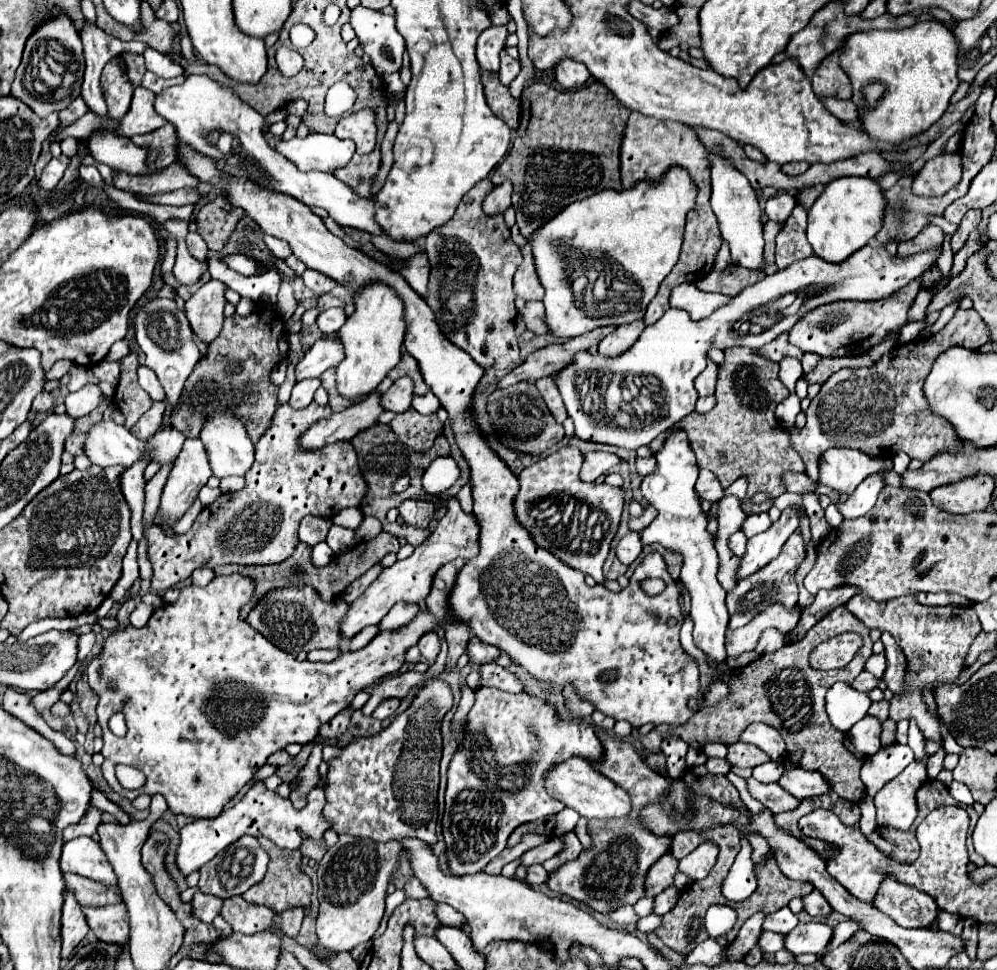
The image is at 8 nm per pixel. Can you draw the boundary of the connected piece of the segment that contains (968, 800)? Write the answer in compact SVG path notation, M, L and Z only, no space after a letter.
M953 781L953 783L949 785L949 791L951 791L951 795L953 795L959 803L965 803L965 805L973 805L973 803L975 803L973 797L971 797L971 793L969 793L969 789L967 789L963 783Z

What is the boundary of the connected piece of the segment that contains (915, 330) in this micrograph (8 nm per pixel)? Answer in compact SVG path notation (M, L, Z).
M921 321L921 323L909 323L909 325L905 325L905 327L901 329L901 333L899 333L899 341L897 341L897 343L909 343L909 341L915 341L921 327L923 327L923 321Z

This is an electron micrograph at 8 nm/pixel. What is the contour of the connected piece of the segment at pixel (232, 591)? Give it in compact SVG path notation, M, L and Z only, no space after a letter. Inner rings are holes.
M229 575L229 577L217 577L213 579L207 587L195 587L195 585L185 585L181 587L179 591L179 597L175 603L169 603L169 605L163 605L159 607L149 623L141 629L135 629L133 625L127 625L125 629L119 629L115 631L113 635L109 635L105 639L105 645L101 647L101 651L97 655L93 655L89 667L87 667L87 675L89 675L89 685L93 691L99 693L99 705L97 705L97 715L99 715L99 725L103 729L103 751L101 755L105 757L105 763L103 763L103 777L107 779L107 783L111 785L113 791L117 791L119 795L123 795L125 799L133 801L135 797L139 795L163 795L167 805L169 805L169 811L175 813L175 815L187 815L187 817L193 817L193 819L215 819L221 815L221 811L225 809L225 805L231 801L233 795L239 793L239 789L243 785L247 785L255 771L259 767L263 767L269 759L269 755L273 755L275 751L281 751L285 749L289 743L299 743L299 745L305 745L305 743L311 743L315 741L317 737L317 731L319 727L333 719L333 715L337 715L339 711L343 711L351 701L353 697L363 691L365 687L377 683L381 677L385 675L391 675L395 671L399 671L399 667L405 663L405 653L409 647L417 645L417 641L421 639L421 635L429 633L429 631L435 631L441 627L441 619L437 619L431 611L419 611L419 615L415 619L411 619L407 625L399 627L399 629L393 629L393 631L381 631L369 645L365 645L363 649L359 651L347 651L343 653L339 659L331 661L331 663L311 663L311 661L299 661L295 655L291 653L285 653L281 649L277 649L273 643L269 643L265 637L261 637L261 633L257 633L249 623L245 623L241 617L239 617L239 609L249 601L249 597L253 595L253 587L255 583L249 579L249 577L243 577L243 575ZM107 681L113 681L117 687L115 689L109 689L107 687ZM115 713L123 713L125 715L125 723L127 723L127 735L125 737L115 737L109 729L109 719L111 715ZM117 765L131 765L131 767L137 767L145 773L147 777L147 783L137 789L137 791L127 791L119 785L117 777L115 777L115 767Z

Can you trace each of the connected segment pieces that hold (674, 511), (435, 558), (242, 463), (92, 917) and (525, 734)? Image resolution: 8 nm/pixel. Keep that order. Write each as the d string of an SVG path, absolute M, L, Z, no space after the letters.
M673 431L665 443L665 447L655 455L657 467L651 475L643 477L641 491L649 505L653 505L659 515L657 519L641 533L641 539L645 545L659 543L667 549L679 551L683 555L683 567L681 567L681 583L689 589L691 595L691 619L695 623L693 627L693 641L695 647L699 647L711 661L723 663L727 659L725 653L725 631L729 623L729 613L725 607L725 589L717 583L717 551L715 541L707 533L707 517L705 511L699 505L699 497L695 493L695 481L697 481L697 463L693 449L689 447L689 441L685 439L683 431Z
M455 497L449 499L447 515L439 521L433 535L421 547L417 547L411 557L407 557L403 561L397 561L395 565L383 569L381 575L367 587L367 591L361 597L357 597L353 603L349 603L347 613L339 621L341 637L351 639L363 627L381 623L381 619L389 613L389 609L399 601L407 601L407 603L425 601L425 597L429 595L429 589L431 589L433 575L435 575L437 567L441 567L443 563L449 563L457 557L471 559L473 555L477 555L477 551L479 551L477 539L479 539L479 527L477 527L477 521L473 519L473 515L463 513L463 509L459 507L459 501Z
M221 407L213 409L207 415L199 437L207 447L209 463L211 463L211 469L213 469L213 475L209 478L207 486L211 488L218 487L219 479L229 477L229 475L245 475L245 471L249 471L249 467L253 465L253 443L251 443L251 439L247 435L239 415L235 415L231 409L227 409L227 411L221 409Z
M121 905L83 907L83 915L99 941L117 943L117 945L127 943L127 937L129 937L127 907L121 907Z
M479 687L475 691L475 705L465 723L461 747L453 753L447 771L447 795L443 813L443 837L447 843L447 857L455 875L473 875L485 869L507 843L507 837L523 823L541 821L557 815L565 805L545 791L545 775L569 757L583 757L597 763L603 757L603 745L587 721L563 721L553 705L545 699L527 693L507 693L495 687Z

